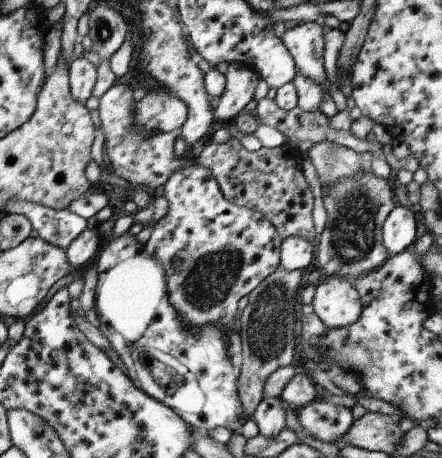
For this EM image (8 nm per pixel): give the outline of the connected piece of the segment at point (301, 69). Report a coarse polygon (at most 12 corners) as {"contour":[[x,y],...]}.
{"contour":[[319,19],[286,30],[282,40],[298,72],[326,89],[339,111],[347,97],[323,67]]}

